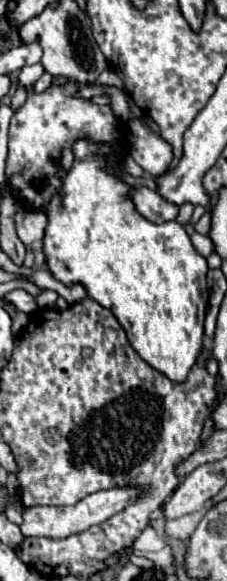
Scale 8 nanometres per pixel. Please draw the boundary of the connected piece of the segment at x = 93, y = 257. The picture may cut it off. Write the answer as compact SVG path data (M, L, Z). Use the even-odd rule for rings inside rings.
M88 139L74 143L76 161L64 179L62 195L56 195L46 209L48 227L44 235L44 253L48 257L48 267L54 279L62 281L64 285L84 285L88 297L110 309L122 323L136 353L170 381L182 383L204 351L208 265L206 259L192 247L190 237L180 223L166 221L158 225L138 215L128 199L130 185L108 175L102 169L110 161L106 157L106 151L108 147L94 145Z

